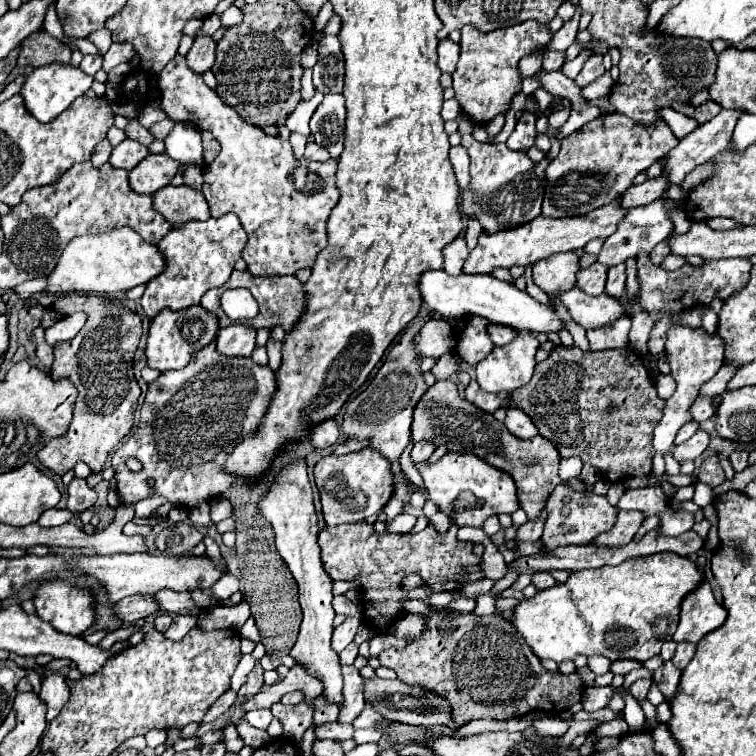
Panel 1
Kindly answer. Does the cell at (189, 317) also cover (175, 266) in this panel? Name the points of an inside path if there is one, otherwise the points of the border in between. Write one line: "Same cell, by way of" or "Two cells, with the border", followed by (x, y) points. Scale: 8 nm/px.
Two cells, with the border (152, 319), (164, 308), (178, 311), (188, 308), (188, 306), (200, 305)

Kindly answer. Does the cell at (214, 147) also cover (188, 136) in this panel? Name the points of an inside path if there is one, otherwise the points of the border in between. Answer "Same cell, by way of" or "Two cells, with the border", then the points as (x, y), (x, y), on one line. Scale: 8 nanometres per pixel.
Two cells, with the border (202, 131), (202, 140), (204, 147), (203, 155), (205, 165)

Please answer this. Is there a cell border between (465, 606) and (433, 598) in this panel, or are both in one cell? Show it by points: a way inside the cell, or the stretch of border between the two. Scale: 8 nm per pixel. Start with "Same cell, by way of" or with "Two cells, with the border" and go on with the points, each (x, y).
Two cells, with the border (443, 610), (446, 609), (446, 607), (453, 600), (463, 597)

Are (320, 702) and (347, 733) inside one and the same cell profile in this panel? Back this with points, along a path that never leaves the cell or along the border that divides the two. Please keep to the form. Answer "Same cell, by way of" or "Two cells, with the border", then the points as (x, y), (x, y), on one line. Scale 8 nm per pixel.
Two cells, with the border (314, 725), (320, 725), (337, 721)

